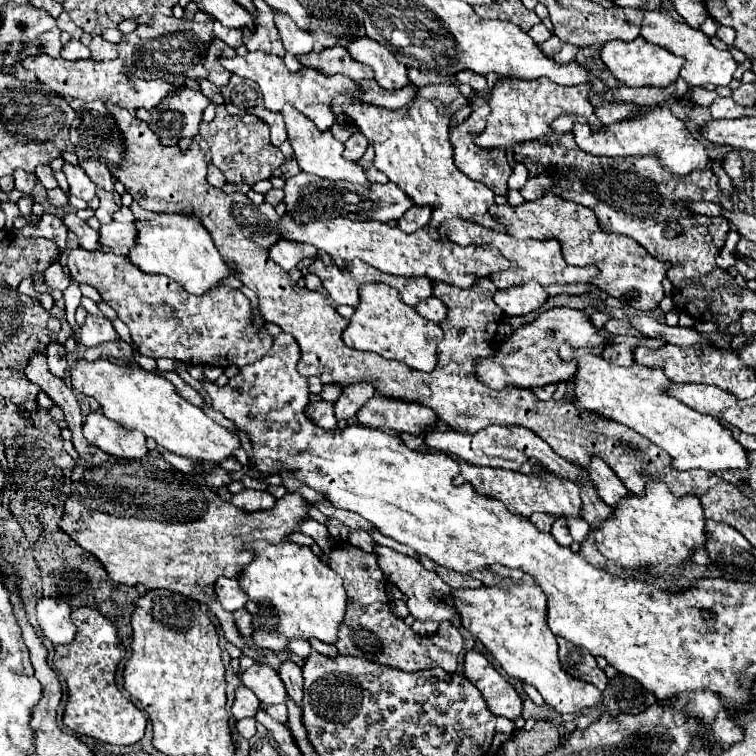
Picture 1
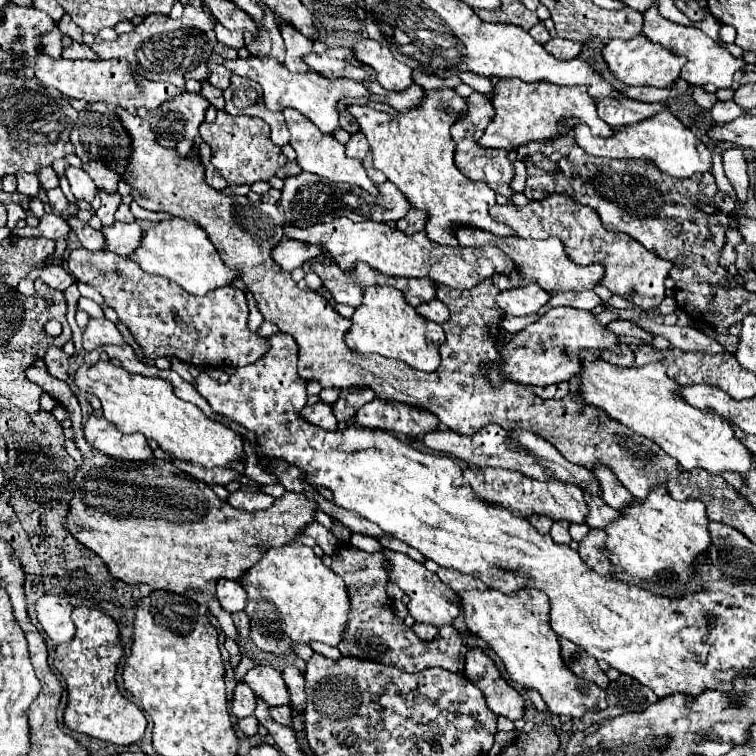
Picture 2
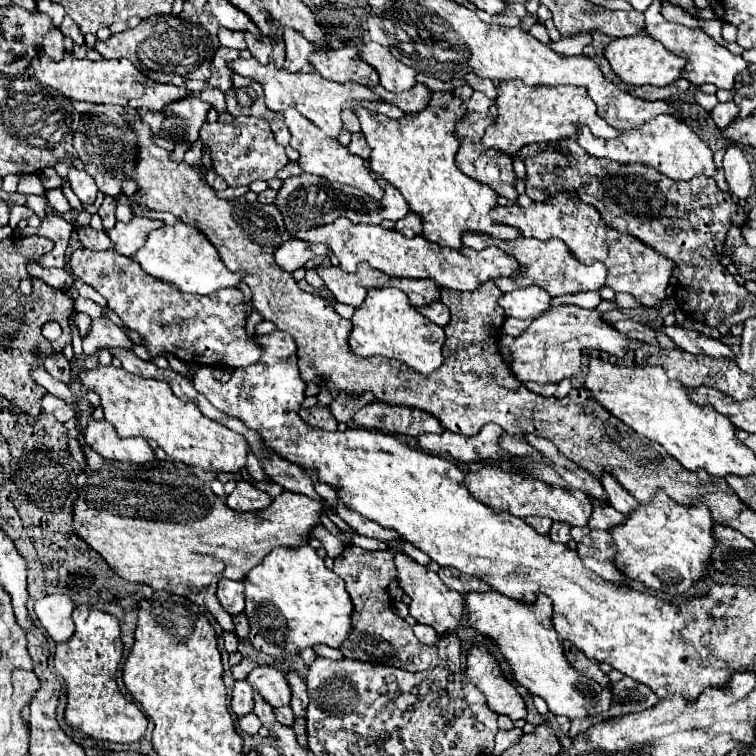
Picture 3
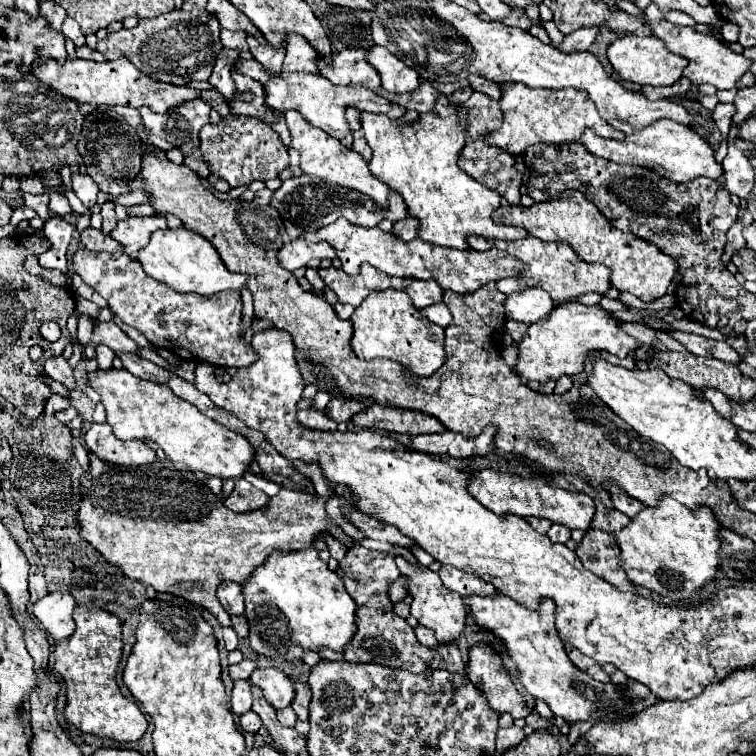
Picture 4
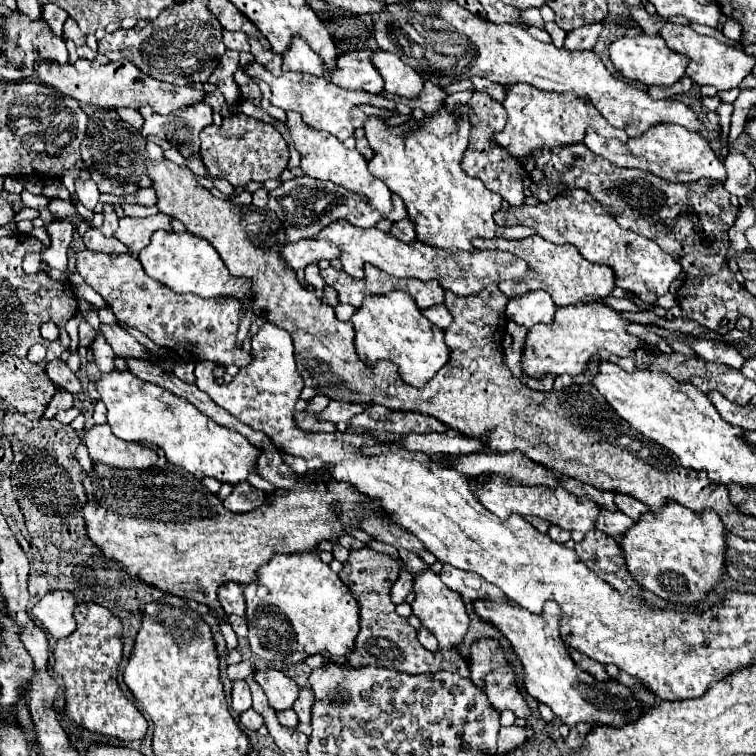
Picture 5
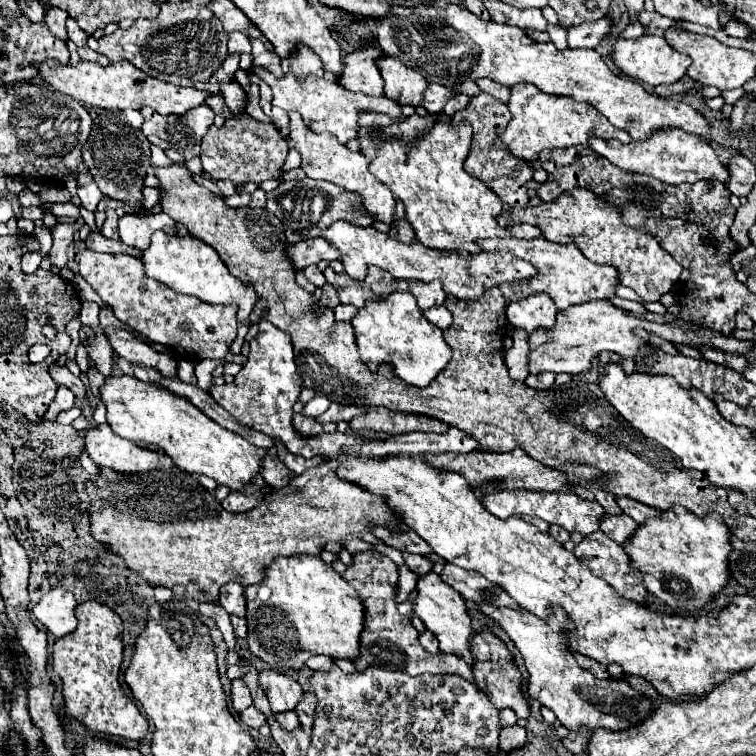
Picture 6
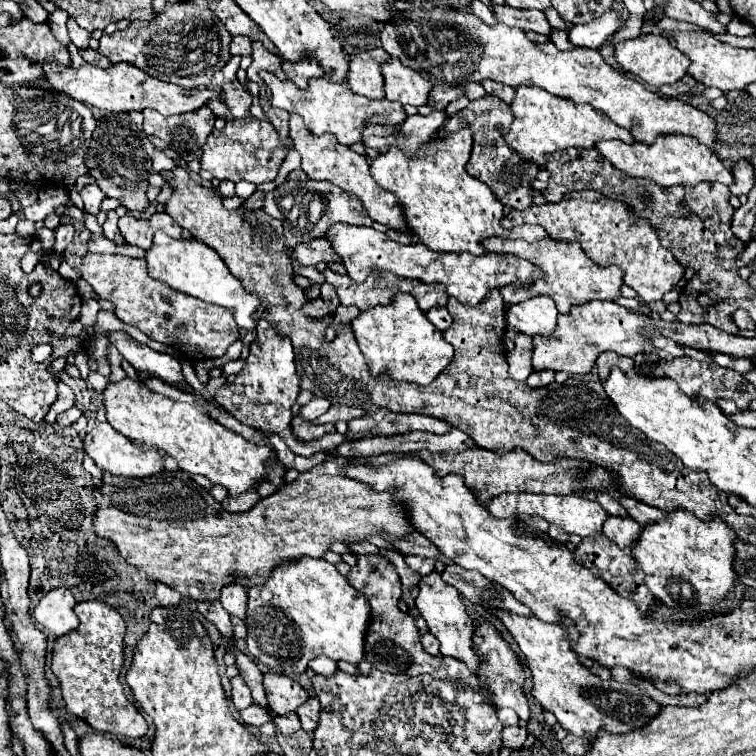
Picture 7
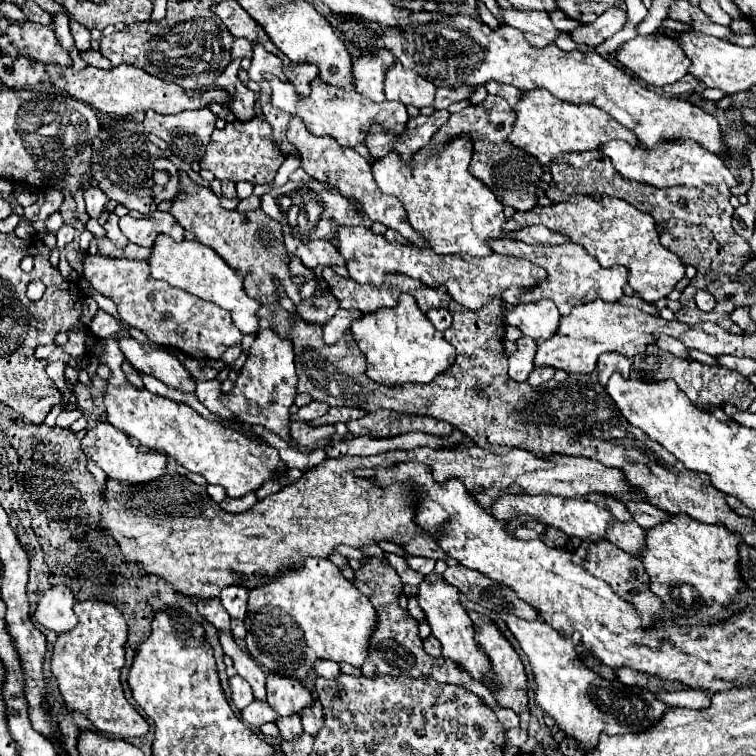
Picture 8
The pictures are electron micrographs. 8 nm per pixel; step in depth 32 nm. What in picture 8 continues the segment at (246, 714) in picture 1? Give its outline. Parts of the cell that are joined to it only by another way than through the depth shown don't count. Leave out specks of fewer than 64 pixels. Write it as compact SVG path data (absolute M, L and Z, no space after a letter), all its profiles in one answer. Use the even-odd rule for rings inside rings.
M240 676L230 678L230 688L232 688L232 702L238 710L244 710L254 700L252 688L248 688L248 682Z

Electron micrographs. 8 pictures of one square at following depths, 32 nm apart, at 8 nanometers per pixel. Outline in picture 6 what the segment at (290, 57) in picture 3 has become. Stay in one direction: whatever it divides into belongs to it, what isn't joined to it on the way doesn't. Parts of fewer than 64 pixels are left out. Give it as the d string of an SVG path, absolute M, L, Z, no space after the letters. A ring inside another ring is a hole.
M302 46L300 52L296 52L292 58L284 58L282 60L282 70L288 74L292 72L300 82L304 82L308 78L308 74L314 74L314 76L322 76L324 70L322 70L322 62L316 54L312 54L308 48Z

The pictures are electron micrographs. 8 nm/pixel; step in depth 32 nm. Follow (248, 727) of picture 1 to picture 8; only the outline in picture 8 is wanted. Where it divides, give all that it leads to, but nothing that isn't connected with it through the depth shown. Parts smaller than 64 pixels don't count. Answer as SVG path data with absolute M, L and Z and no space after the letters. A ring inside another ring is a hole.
M254 700L248 708L244 708L242 712L242 720L250 726L262 726L266 722L276 722L278 716L276 716L276 710L268 704L268 702L260 702L260 700Z

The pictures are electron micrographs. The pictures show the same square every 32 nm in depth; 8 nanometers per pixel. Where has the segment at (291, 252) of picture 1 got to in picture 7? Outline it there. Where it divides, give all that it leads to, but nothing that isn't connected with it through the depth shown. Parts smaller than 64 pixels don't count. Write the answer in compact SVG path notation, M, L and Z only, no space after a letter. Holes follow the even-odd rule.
M324 238L312 240L308 244L298 244L292 252L292 258L296 258L302 266L316 266L320 262L324 262L324 264L342 262L340 256L336 254L336 250L332 248L332 244L328 244L328 240L324 240Z

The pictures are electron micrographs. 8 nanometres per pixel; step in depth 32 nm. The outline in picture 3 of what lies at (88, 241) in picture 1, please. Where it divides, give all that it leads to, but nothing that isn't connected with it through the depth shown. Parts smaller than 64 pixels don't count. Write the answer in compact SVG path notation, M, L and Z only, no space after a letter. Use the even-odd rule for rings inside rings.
M76 226L76 232L78 232L78 238L80 238L84 248L88 248L88 250L112 250L112 242L108 240L108 236L104 232L98 232L90 226L86 226L86 228Z

